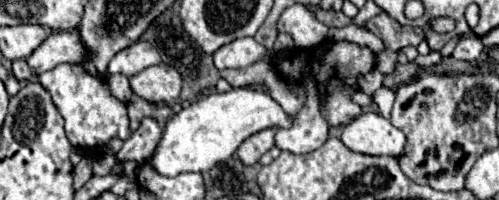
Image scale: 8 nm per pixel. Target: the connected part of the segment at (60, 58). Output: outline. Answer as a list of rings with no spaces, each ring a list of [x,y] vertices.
[[[76,30],[72,32],[52,32],[44,44],[26,58],[30,68],[36,74],[48,72],[58,64],[86,64],[94,58],[94,50],[90,50]]]

